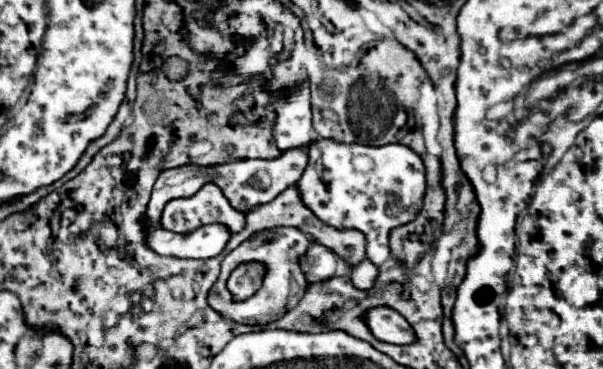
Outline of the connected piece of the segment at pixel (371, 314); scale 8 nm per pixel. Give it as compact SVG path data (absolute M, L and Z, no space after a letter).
M371 308L365 314L365 320L375 334L375 338L391 344L413 344L417 340L411 324L391 308Z

